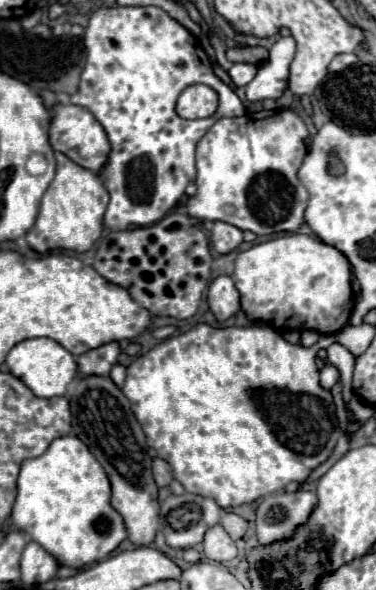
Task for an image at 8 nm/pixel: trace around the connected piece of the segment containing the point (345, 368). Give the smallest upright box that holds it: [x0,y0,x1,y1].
[327,343,353,405]

